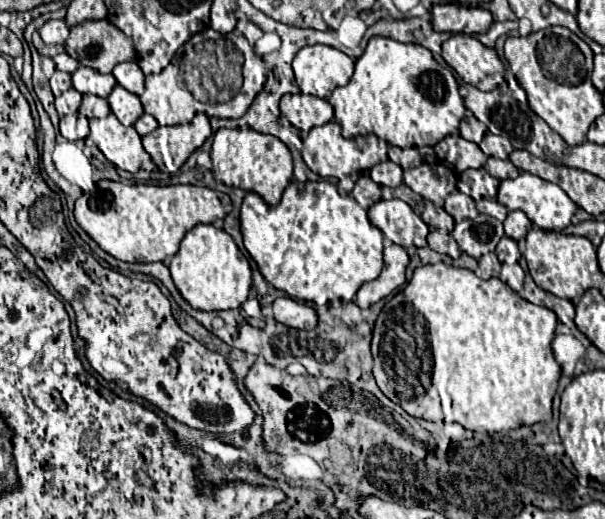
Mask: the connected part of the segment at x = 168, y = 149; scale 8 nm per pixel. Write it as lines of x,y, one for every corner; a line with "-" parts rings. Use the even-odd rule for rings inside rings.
197,113
187,125
159,126
143,137
143,147
161,171
174,174
179,172
187,157
199,149
185,145
203,145
209,135
209,117

